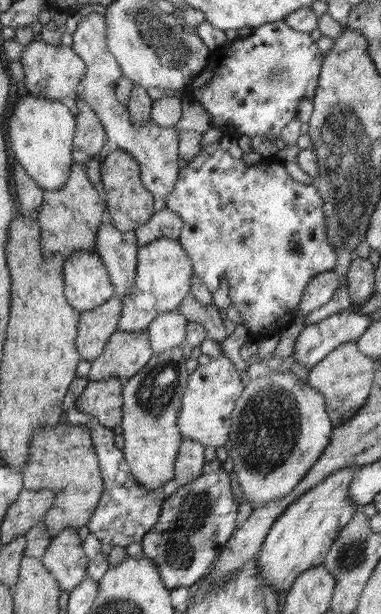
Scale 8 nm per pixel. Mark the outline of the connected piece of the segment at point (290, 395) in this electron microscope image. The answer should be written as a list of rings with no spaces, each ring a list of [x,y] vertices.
[[[291,372],[254,379],[246,385],[232,410],[228,455],[232,457],[233,471],[236,472],[241,491],[253,508],[287,496],[306,475],[310,466],[318,461],[323,449],[330,443],[334,428],[325,409],[322,393],[314,391],[308,383],[299,381]]]

